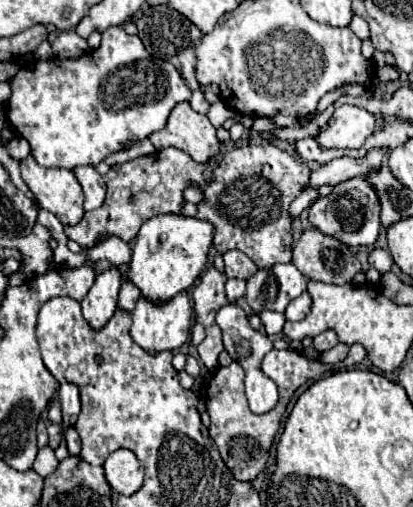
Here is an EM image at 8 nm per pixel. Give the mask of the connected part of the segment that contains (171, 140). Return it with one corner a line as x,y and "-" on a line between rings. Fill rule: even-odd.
178,103
164,129
150,135
154,147
166,149
176,147
188,153
196,163
208,163
220,151
220,141
216,139
216,129
206,115
196,113
190,103

